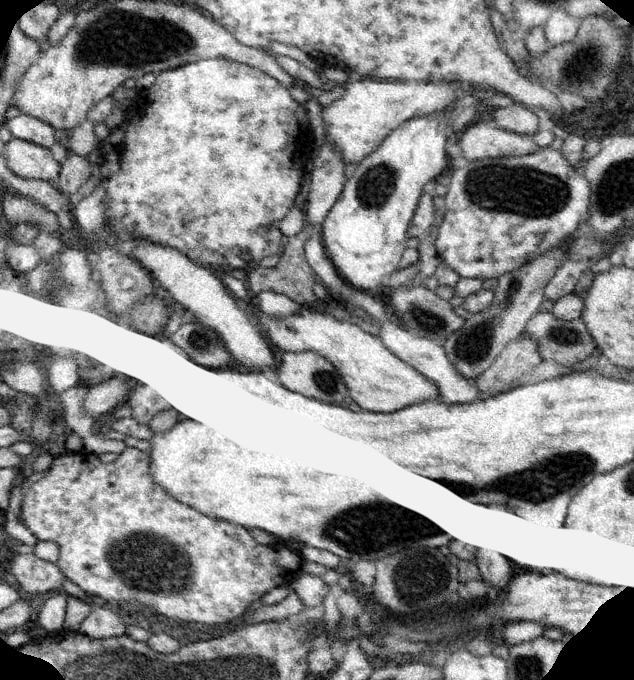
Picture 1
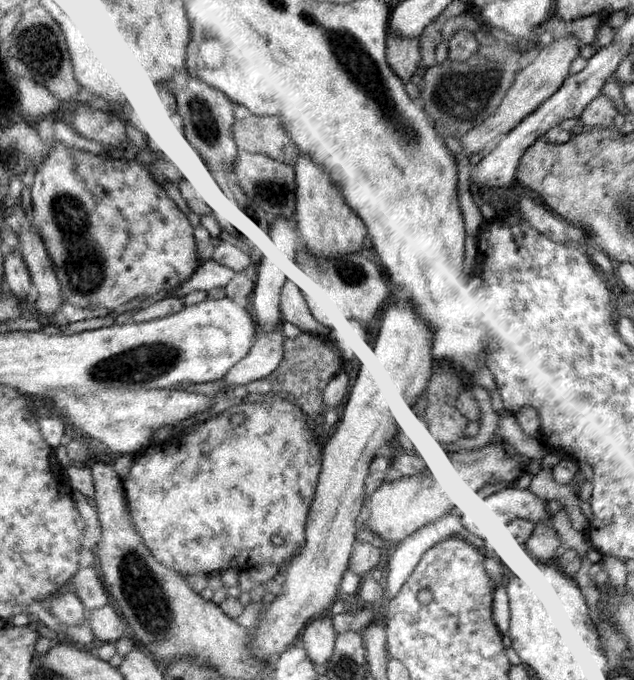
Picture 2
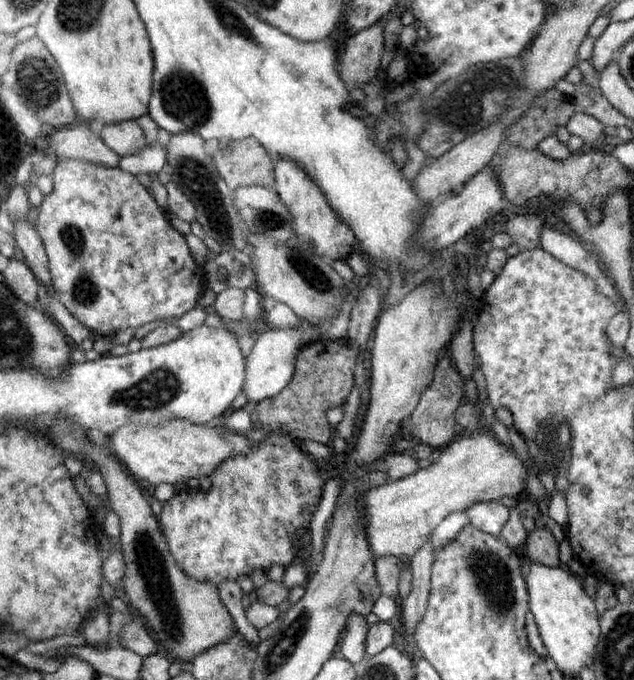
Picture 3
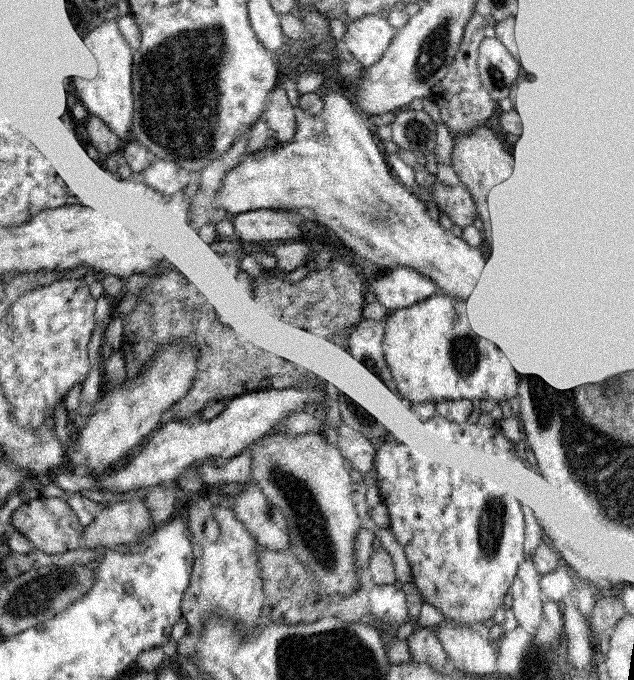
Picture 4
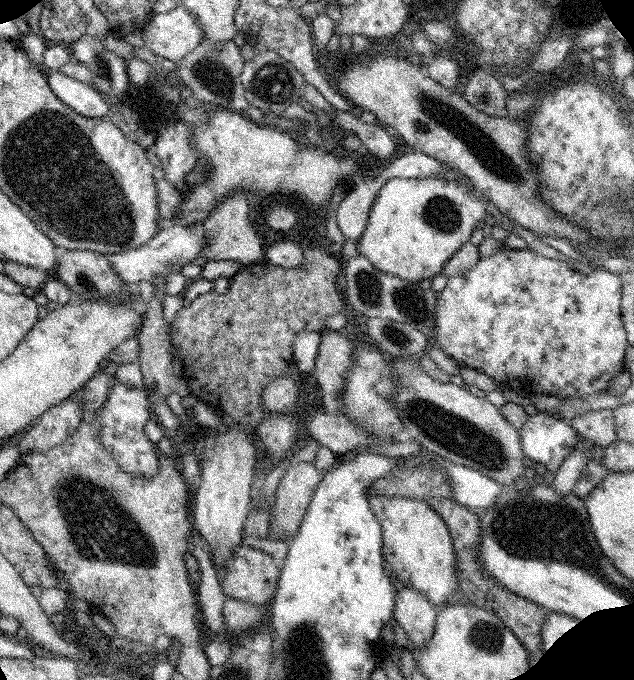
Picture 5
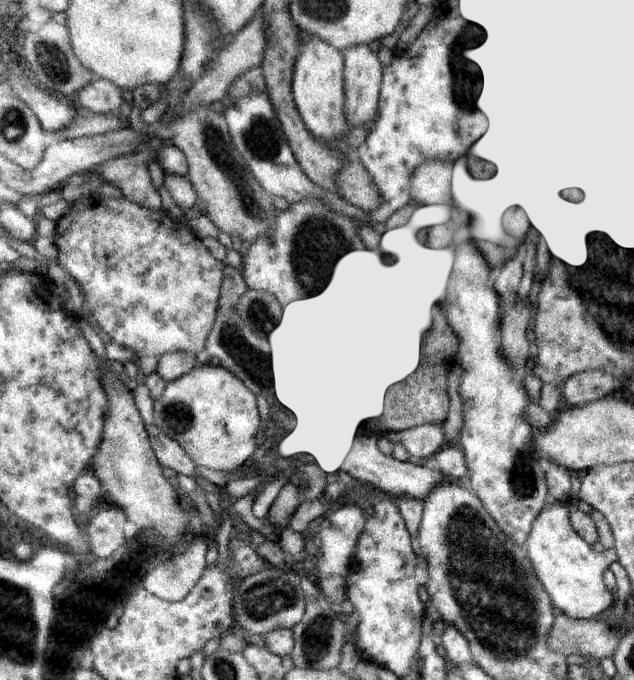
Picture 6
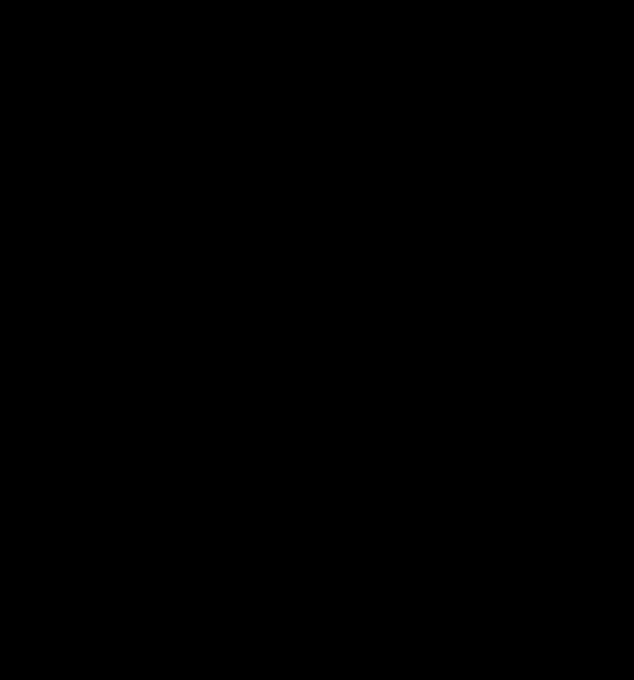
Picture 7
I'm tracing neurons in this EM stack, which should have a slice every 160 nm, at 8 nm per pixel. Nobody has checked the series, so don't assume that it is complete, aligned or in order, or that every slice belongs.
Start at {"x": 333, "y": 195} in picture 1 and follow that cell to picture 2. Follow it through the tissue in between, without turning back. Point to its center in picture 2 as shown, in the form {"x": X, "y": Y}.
{"x": 266, "y": 354}

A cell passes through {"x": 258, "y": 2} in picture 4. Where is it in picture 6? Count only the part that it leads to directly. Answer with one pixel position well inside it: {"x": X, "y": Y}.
{"x": 458, "y": 654}

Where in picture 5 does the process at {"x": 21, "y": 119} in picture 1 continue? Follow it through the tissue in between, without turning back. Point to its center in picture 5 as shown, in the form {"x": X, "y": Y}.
{"x": 171, "y": 34}

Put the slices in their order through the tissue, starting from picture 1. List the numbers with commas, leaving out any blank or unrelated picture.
1, 2, 3, 4, 5, 6

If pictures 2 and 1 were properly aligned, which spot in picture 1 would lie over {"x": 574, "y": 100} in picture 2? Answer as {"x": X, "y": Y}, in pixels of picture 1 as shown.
{"x": 352, "y": 679}

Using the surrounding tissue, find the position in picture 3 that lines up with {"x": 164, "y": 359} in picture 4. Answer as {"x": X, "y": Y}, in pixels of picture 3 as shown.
{"x": 412, "y": 355}

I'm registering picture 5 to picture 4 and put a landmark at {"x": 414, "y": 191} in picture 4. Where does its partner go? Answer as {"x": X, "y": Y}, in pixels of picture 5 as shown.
{"x": 301, "y": 133}

